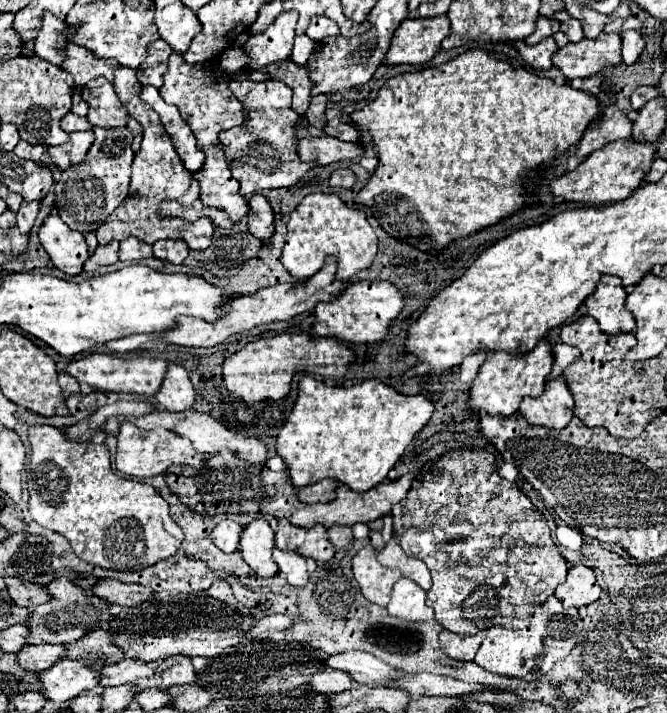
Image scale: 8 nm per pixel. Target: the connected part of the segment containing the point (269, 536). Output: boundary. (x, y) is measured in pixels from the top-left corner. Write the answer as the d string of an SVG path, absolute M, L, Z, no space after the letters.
M264 518L252 520L240 536L240 552L246 564L260 576L274 576L278 572L272 560L274 550L274 530Z

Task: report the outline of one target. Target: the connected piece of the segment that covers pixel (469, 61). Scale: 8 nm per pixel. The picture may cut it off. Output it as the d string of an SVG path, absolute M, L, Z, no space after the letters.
M468 50L460 56L456 56L450 62L444 62L440 66L434 68L426 68L426 70L418 70L418 72L406 72L406 74L398 74L394 78L388 80L388 86L382 86L378 90L378 96L368 102L364 108L360 108L358 112L352 112L350 118L354 124L358 124L360 128L366 128L370 132L370 136L374 138L374 146L378 152L378 166L376 170L370 174L368 182L364 184L364 188L356 194L356 204L364 204L372 210L372 216L380 222L380 226L394 238L406 240L412 246L416 246L418 250L424 250L428 254L436 254L440 250L444 250L452 240L474 234L482 228L488 228L496 222L500 222L502 218L514 214L516 210L520 210L524 204L530 202L530 198L524 194L522 182L524 182L524 174L532 168L540 168L544 162L556 158L560 152L568 150L568 146L578 144L578 140L582 138L588 122L592 122L594 118L600 116L598 110L598 100L582 90L570 88L570 84L556 84L550 78L540 78L534 72L528 72L524 68L514 68L508 60L500 60L496 56L492 56L486 50Z

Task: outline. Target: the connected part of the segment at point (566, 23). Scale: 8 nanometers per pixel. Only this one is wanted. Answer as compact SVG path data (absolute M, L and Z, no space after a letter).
M566 10L556 12L556 14L554 14L554 18L562 22L560 30L570 38L570 42L580 42L580 40L584 38L584 32L582 32L582 24L580 24L580 20L572 18Z

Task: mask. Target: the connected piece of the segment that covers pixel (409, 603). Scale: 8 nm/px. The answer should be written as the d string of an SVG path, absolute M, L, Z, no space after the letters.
M400 578L394 584L388 612L396 616L404 616L408 620L432 620L434 612L430 606L426 606L426 592L412 580Z

